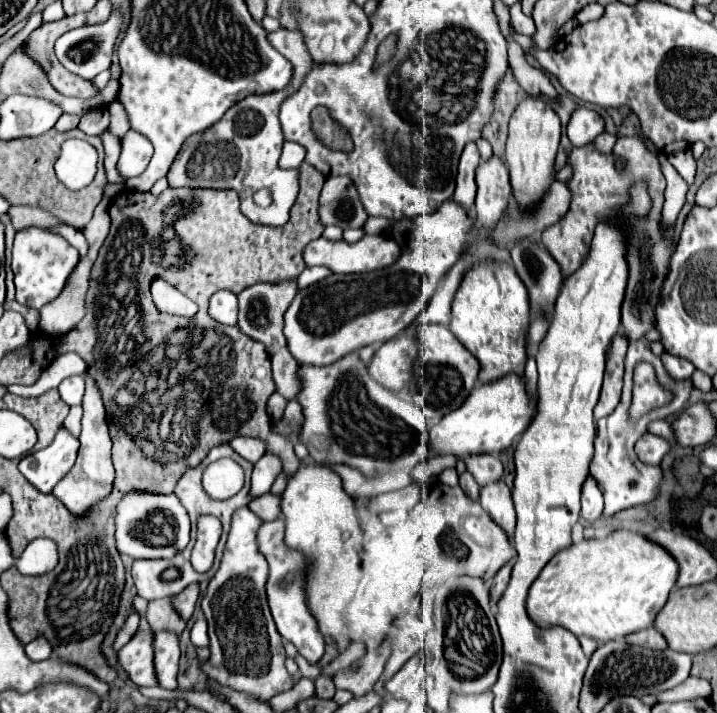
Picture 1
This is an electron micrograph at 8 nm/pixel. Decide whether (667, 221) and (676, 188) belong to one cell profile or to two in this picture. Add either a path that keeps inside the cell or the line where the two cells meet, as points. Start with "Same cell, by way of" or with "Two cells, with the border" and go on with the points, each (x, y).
Same cell, by way of (672, 205)

